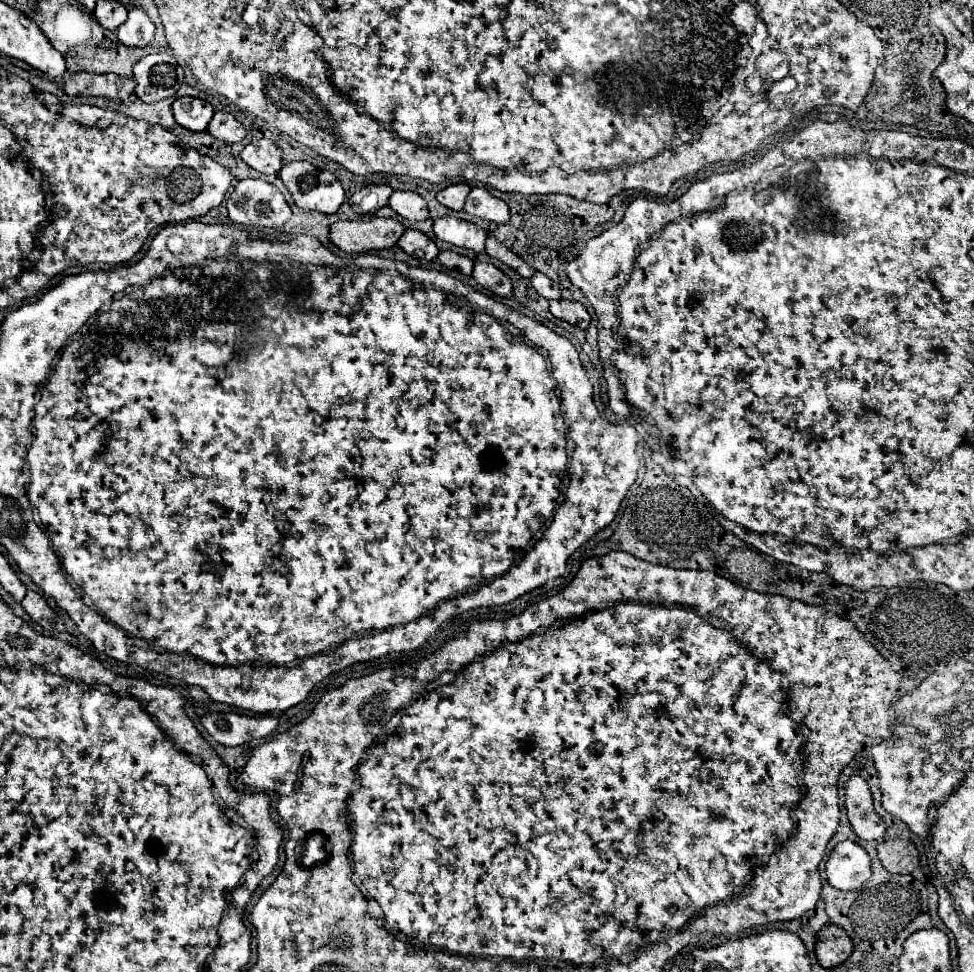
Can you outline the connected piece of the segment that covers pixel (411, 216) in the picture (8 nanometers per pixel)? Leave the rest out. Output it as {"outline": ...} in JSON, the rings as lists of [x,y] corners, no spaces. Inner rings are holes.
{"outline":[[[393,192],[389,198],[389,208],[409,222],[419,222],[429,218],[425,200],[415,192]]]}

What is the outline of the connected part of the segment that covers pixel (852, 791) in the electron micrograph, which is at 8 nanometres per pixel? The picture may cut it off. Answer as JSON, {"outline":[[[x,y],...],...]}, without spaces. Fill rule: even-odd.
{"outline":[[[851,776],[845,786],[845,808],[855,834],[861,840],[883,840],[885,824],[873,810],[871,790],[861,776]]]}

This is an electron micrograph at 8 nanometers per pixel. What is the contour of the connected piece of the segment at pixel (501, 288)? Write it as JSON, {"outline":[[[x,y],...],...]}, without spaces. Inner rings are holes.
{"outline":[[[475,262],[473,266],[473,278],[487,290],[495,292],[497,296],[509,296],[511,294],[511,280],[491,262]]]}

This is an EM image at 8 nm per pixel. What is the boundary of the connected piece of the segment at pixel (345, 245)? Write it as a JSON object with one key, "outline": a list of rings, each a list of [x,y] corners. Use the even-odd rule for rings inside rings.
{"outline":[[[371,218],[371,220],[361,220],[361,222],[341,220],[329,228],[329,240],[347,254],[361,254],[369,250],[381,250],[381,248],[395,246],[403,232],[405,232],[403,224],[393,218]]]}

